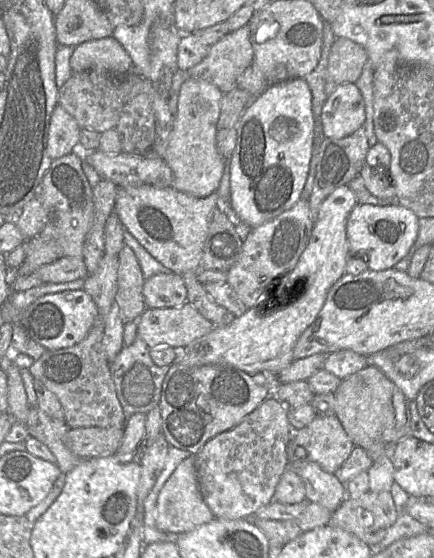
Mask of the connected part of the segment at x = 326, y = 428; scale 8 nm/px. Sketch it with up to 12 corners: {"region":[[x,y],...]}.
{"region":[[335,415],[291,428],[287,459],[335,474],[354,446]]}

